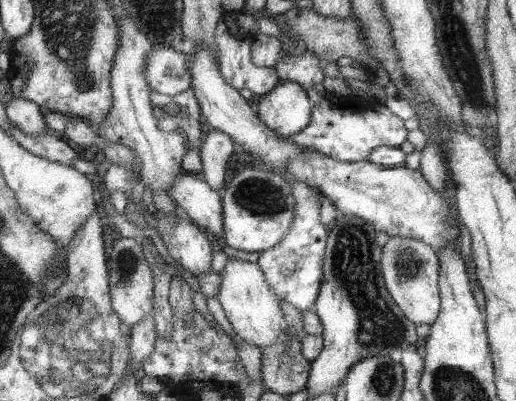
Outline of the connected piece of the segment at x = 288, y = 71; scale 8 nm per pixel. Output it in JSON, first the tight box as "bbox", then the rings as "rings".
{"bbox":[273,48,323,90],"rings":[[[282,48],[282,53],[279,55],[279,61],[275,63],[273,70],[279,75],[279,82],[291,81],[301,83],[304,89],[307,90],[313,84],[323,83],[322,68],[319,68],[319,59],[316,54],[306,50],[301,55],[289,56],[285,53],[286,49]]]}

